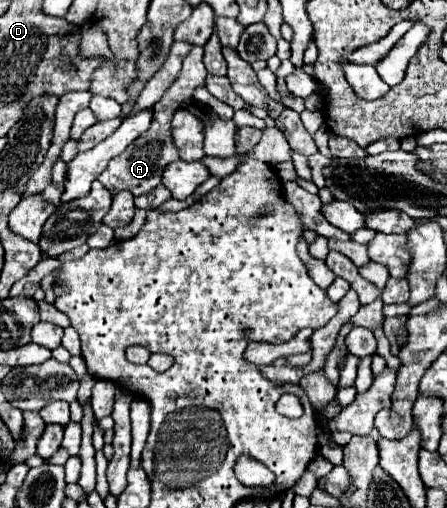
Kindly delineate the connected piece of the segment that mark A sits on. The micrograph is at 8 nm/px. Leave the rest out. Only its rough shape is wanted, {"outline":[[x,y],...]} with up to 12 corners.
{"outline":[[204,48],[154,104],[150,128],[98,176],[110,194],[134,196],[160,184],[178,160],[174,112],[204,86]]}

